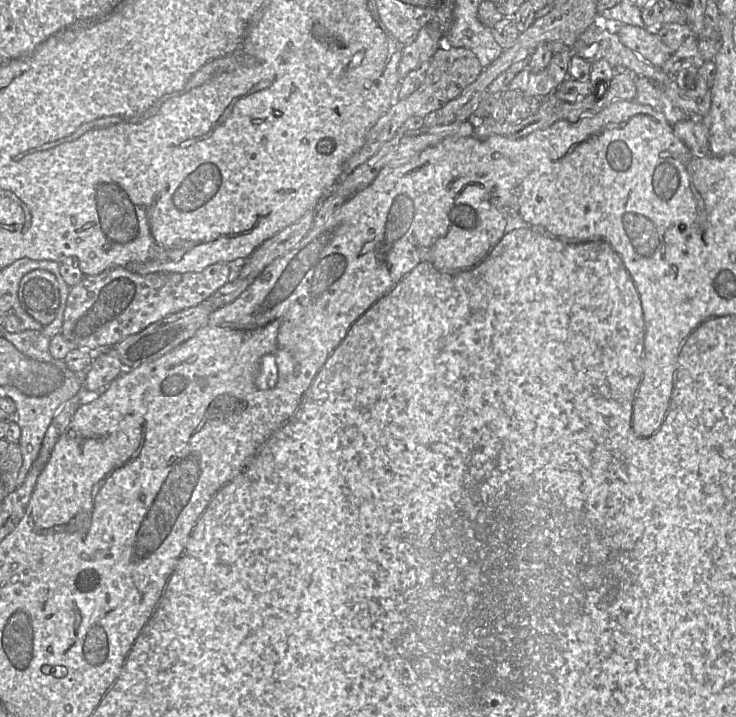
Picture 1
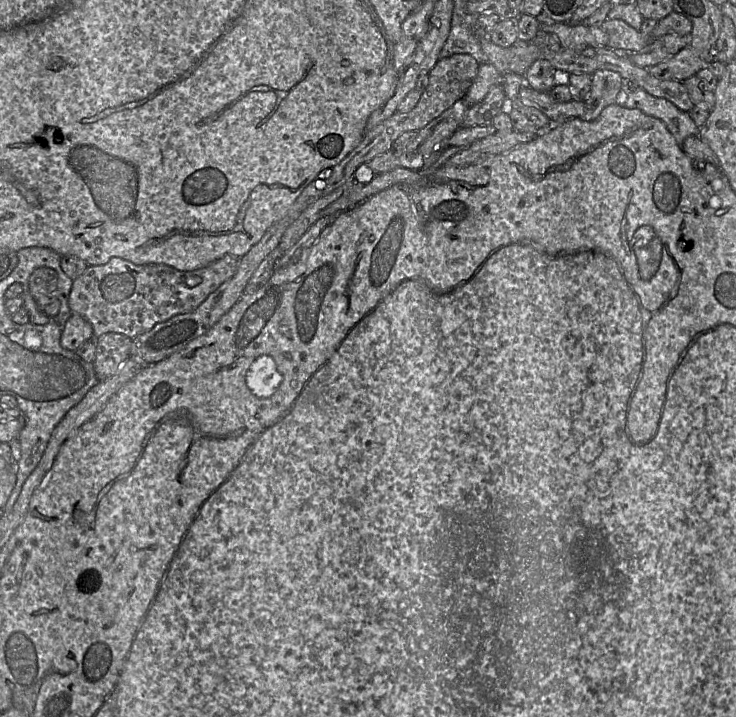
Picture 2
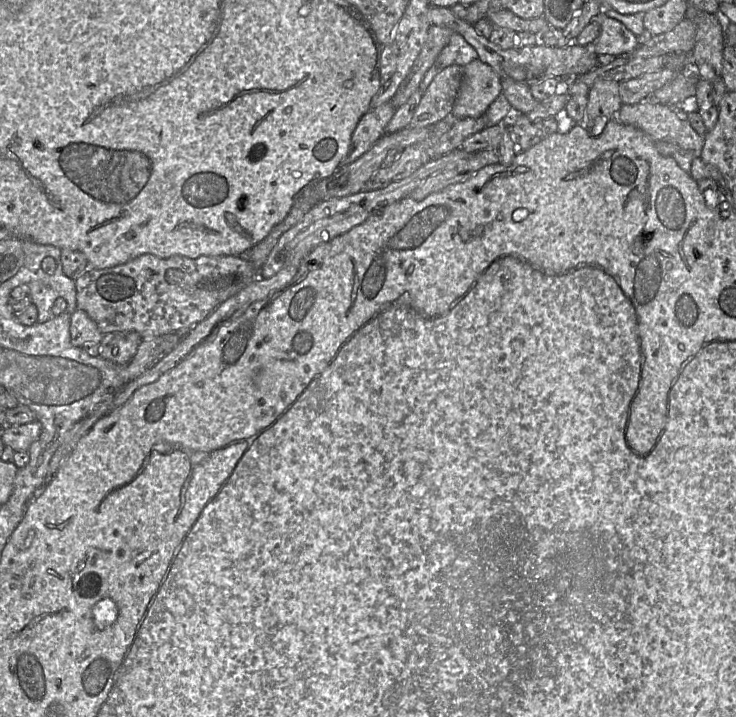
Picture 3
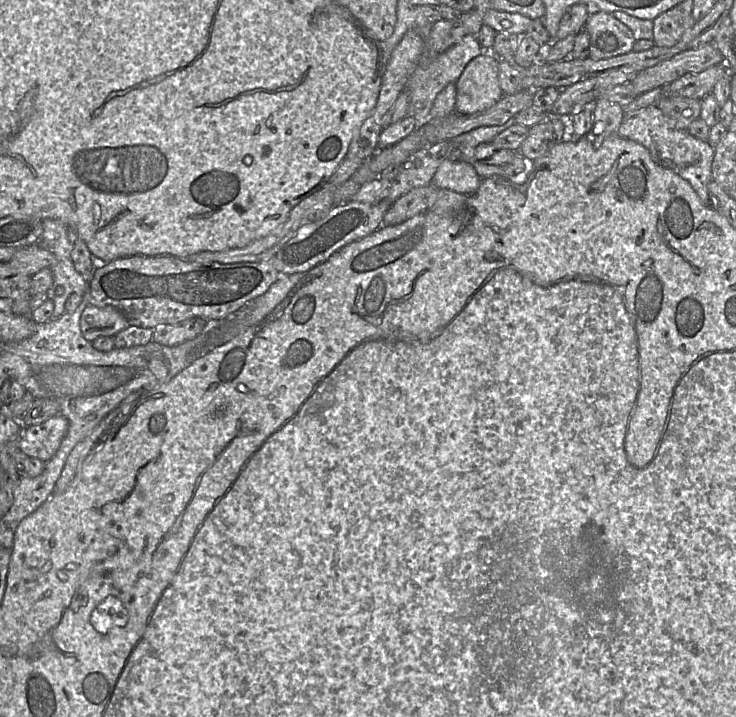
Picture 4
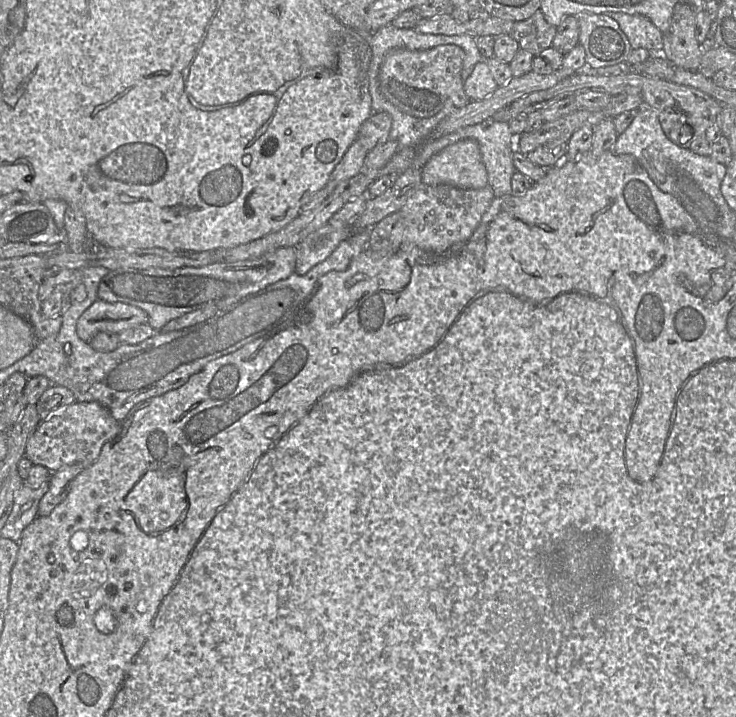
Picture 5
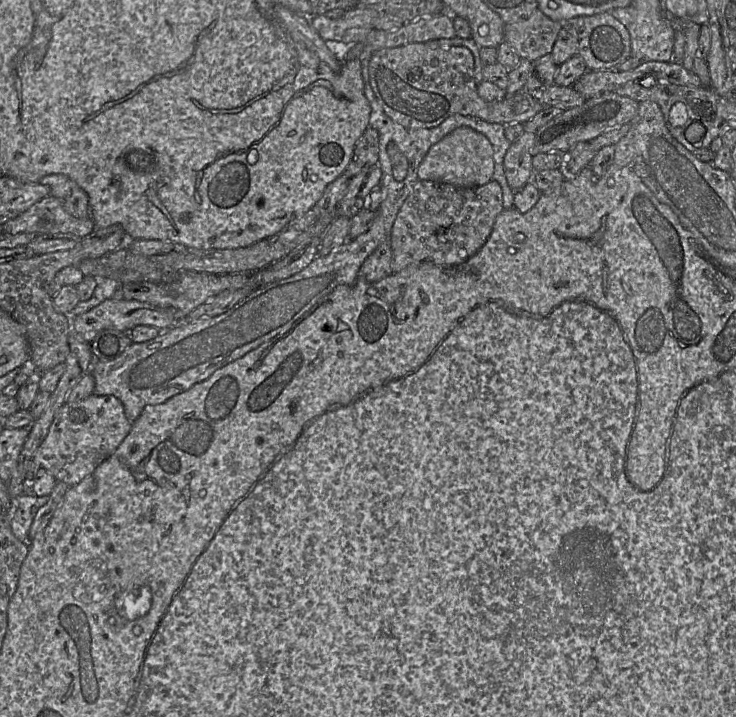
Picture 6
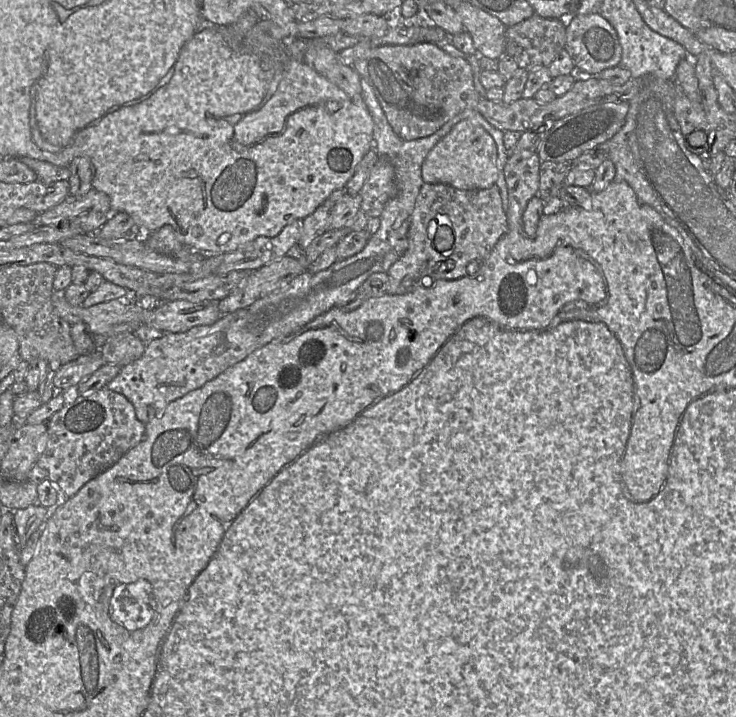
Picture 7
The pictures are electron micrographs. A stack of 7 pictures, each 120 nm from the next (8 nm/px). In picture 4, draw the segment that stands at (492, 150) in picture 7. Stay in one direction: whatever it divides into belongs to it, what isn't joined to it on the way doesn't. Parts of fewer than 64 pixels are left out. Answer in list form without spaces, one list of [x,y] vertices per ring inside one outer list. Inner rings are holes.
[[[446,159],[437,168],[431,183],[439,189],[472,195],[478,190],[481,181],[482,179],[470,163]]]

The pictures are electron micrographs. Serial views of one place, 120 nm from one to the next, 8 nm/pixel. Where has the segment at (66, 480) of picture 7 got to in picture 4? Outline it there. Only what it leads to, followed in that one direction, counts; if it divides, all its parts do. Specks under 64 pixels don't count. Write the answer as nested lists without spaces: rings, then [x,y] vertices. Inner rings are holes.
[[[61,414],[19,432],[18,448],[29,457],[48,462],[58,451],[67,434],[68,420]]]

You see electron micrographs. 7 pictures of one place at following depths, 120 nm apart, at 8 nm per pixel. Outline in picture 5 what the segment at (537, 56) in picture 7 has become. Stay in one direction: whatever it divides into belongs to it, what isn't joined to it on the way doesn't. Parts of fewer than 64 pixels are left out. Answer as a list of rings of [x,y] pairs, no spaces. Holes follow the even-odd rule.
[[[540,9],[527,20],[515,22],[510,36],[518,42],[521,49],[537,56],[552,47],[556,32],[557,27],[545,20]]]

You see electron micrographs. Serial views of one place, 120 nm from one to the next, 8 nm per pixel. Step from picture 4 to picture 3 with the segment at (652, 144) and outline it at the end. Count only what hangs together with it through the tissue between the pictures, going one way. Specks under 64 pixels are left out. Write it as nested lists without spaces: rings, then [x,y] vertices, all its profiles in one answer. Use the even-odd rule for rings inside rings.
[[[642,101],[638,104],[623,104],[617,119],[625,125],[631,125],[647,134],[657,145],[663,156],[675,159],[681,169],[690,174],[694,159],[701,157],[704,136],[698,134],[685,119],[682,107],[669,107],[658,103]]]

